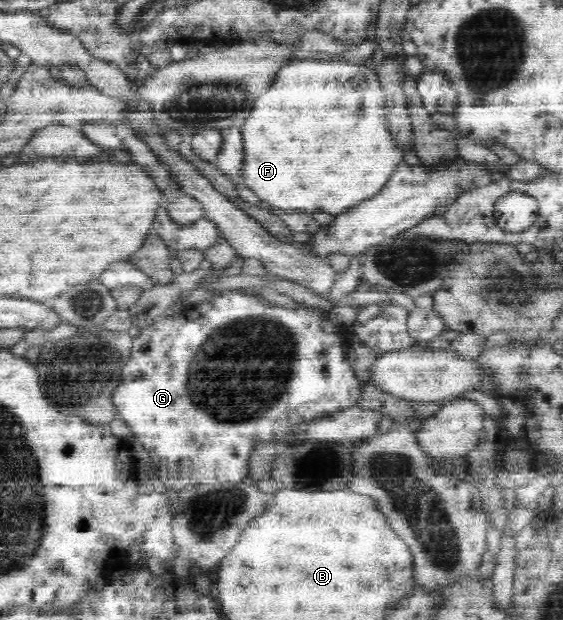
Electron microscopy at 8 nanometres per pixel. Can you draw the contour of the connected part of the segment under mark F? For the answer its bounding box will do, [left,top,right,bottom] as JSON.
[243,58,404,216]

